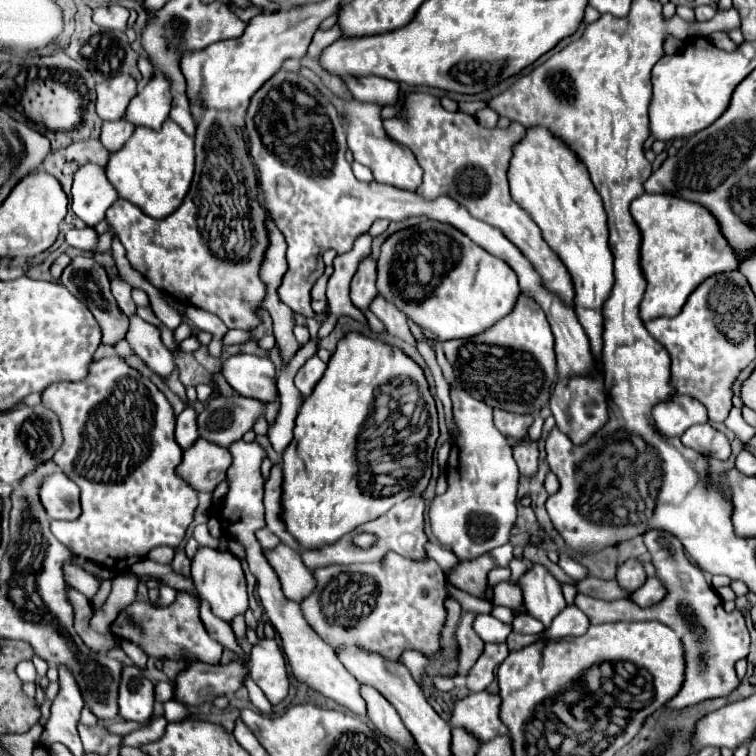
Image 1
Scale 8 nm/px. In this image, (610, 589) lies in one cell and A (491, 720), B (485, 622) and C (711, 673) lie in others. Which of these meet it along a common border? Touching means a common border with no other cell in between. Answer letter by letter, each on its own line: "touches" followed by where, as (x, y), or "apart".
A: apart
B: apart
C: touches (602, 599)

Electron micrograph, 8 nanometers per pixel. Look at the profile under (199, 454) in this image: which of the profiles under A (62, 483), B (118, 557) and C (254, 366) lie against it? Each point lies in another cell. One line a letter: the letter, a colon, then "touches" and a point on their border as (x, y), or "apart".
A: apart
B: touches (182, 476)
C: apart

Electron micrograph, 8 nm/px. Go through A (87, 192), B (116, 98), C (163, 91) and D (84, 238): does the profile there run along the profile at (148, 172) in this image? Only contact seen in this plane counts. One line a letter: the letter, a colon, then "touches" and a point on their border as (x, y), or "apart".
A: touches (111, 183)
B: apart
C: touches (152, 128)
D: apart

